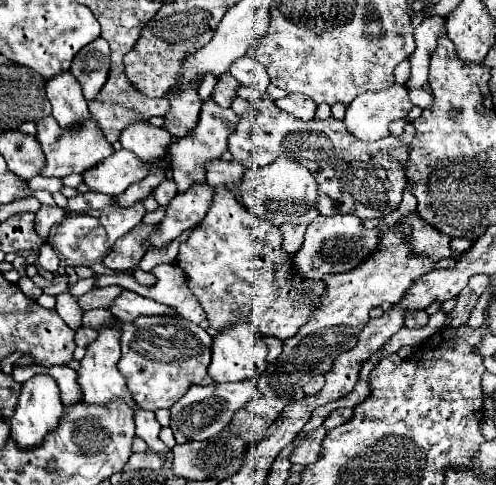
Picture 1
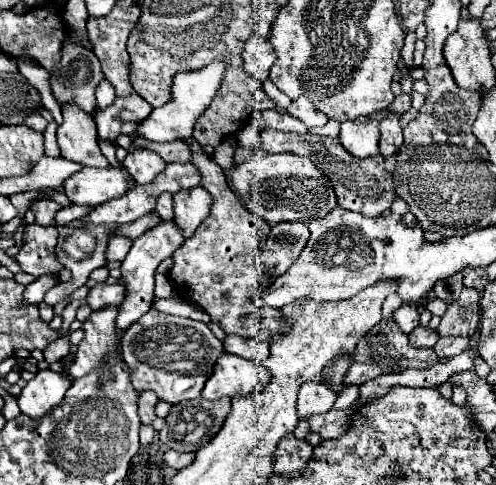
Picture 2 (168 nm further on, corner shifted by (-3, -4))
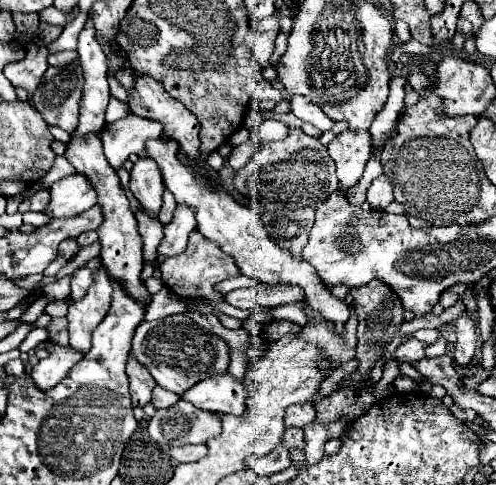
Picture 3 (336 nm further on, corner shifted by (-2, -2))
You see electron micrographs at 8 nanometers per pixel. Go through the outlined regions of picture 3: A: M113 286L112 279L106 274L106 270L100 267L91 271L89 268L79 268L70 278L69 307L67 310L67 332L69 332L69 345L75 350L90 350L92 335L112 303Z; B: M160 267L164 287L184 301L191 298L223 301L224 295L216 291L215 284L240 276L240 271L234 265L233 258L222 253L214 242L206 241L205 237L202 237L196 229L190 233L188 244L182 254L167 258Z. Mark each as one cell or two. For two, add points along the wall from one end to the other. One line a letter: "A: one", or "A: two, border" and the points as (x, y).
A: two, border (92, 271), (92, 281), (84, 295), (71, 299)
B: one

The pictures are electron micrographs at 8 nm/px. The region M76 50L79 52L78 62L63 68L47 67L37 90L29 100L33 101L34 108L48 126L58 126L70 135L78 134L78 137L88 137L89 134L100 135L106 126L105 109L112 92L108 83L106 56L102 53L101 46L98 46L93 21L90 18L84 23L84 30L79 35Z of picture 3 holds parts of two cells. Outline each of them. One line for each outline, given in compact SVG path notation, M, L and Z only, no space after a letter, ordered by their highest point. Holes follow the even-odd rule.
M90 18L86 19L84 23L84 30L78 38L77 52L79 55L78 63L81 63L82 68L82 81L84 81L82 97L80 101L80 116L78 119L77 129L74 133L78 134L78 137L88 137L89 134L100 135L101 130L105 129L105 112L107 104L110 100L109 96L112 96L110 92L110 86L108 83L108 67L105 53L102 53L101 46L98 46L95 38L95 30L93 21Z
M77 62L63 68L47 67L37 90L29 100L33 101L34 108L41 114L46 125L58 126L72 135L78 126L83 85L81 63Z

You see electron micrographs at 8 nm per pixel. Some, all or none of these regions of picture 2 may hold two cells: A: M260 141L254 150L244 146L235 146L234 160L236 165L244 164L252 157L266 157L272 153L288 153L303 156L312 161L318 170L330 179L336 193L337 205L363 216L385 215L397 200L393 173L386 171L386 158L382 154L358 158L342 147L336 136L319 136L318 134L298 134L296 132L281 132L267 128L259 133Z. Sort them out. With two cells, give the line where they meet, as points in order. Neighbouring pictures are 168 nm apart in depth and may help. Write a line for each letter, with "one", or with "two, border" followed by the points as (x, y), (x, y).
A: one

